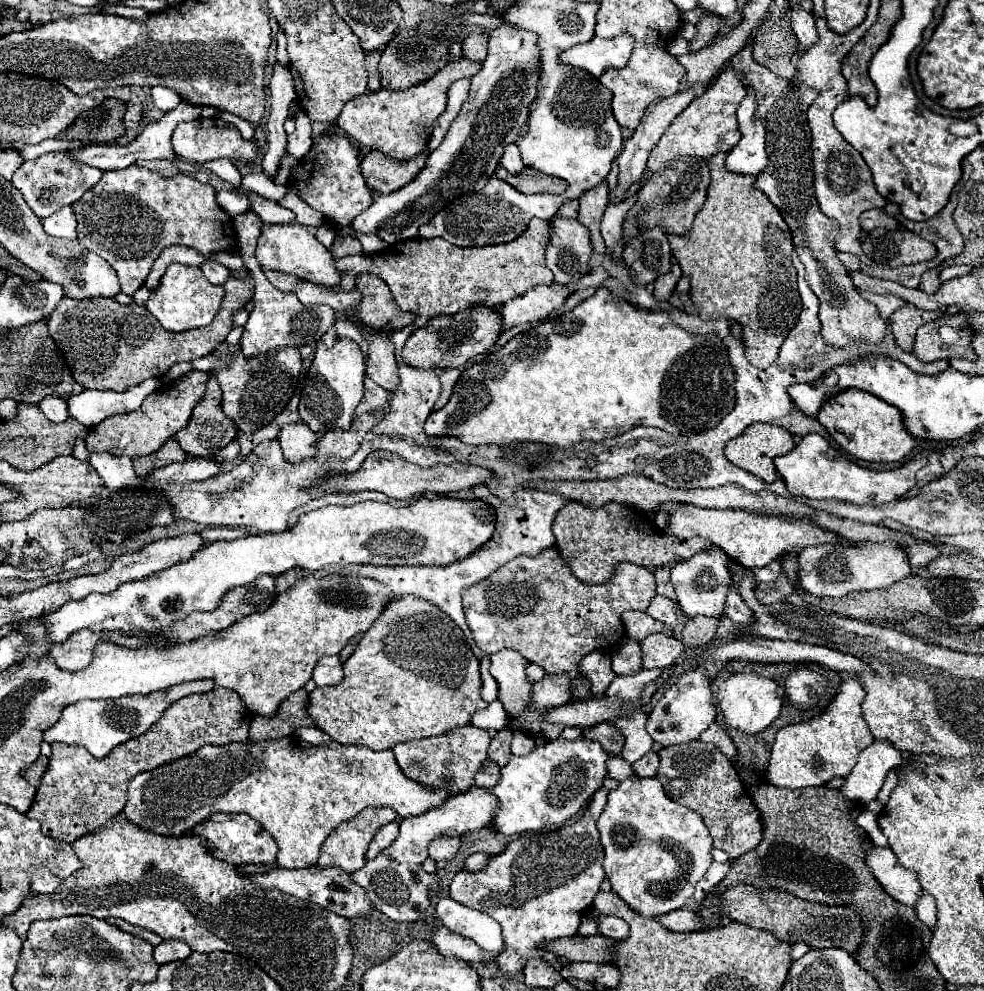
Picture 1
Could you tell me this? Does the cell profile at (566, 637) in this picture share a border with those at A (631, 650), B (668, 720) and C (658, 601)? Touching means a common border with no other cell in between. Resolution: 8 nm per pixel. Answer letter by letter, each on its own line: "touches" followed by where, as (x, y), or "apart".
A: touches (617, 646)
B: apart
C: touches (650, 602)

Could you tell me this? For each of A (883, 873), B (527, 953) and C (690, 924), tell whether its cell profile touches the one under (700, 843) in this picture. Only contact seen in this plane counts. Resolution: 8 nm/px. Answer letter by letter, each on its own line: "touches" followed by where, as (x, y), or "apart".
A: apart
B: touches (599, 836)
C: touches (667, 912)

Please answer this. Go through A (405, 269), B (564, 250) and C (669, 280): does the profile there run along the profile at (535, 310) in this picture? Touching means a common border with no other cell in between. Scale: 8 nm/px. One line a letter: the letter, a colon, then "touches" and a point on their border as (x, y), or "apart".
A: touches (525, 292)
B: touches (560, 284)
C: apart

